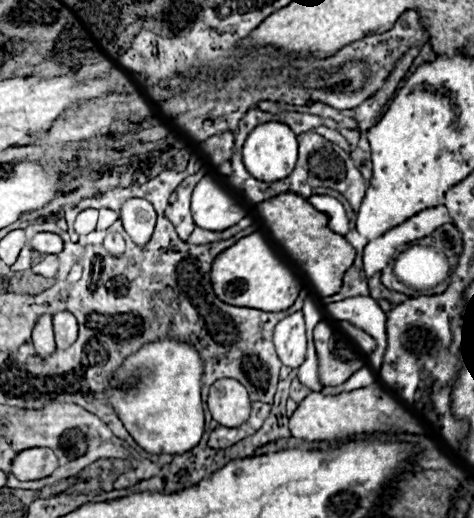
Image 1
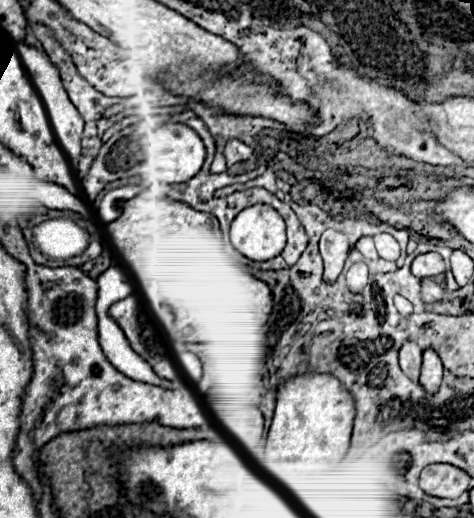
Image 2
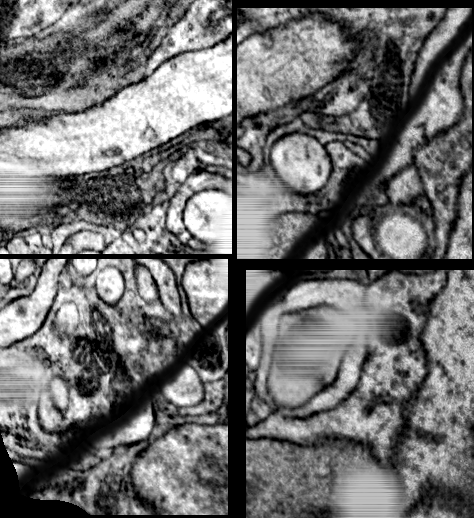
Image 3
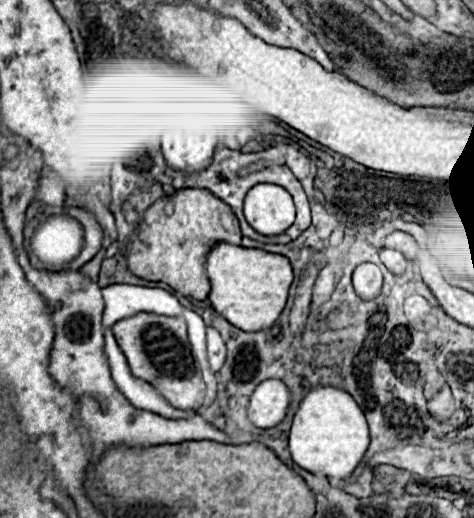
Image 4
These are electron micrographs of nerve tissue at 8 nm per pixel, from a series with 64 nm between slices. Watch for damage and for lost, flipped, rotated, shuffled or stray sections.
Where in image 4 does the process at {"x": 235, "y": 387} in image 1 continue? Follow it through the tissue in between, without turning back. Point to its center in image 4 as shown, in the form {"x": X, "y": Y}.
{"x": 268, "y": 404}

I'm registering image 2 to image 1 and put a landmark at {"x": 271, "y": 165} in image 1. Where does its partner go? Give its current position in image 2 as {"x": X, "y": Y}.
{"x": 172, "y": 166}

